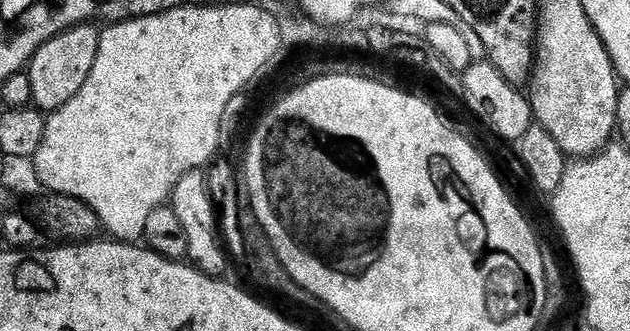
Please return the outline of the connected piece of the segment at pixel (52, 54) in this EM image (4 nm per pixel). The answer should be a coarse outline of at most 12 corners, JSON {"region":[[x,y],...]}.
{"region":[[100,32],[55,35],[27,66],[33,105],[52,111],[83,91]]}

